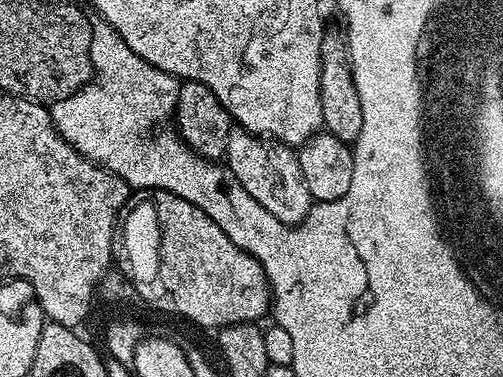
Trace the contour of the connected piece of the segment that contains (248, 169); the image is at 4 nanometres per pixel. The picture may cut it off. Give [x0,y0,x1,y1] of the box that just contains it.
[226,126,314,226]

